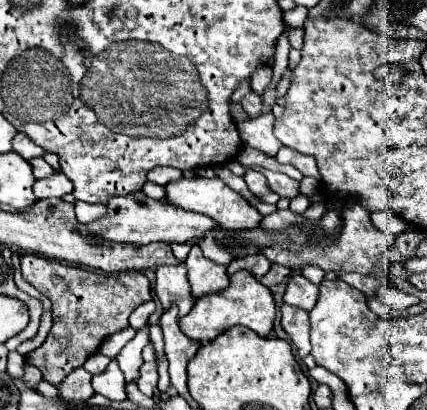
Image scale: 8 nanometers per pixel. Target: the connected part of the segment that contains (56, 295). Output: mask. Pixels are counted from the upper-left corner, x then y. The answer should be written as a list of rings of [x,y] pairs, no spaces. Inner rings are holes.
[[[32,253],[22,255],[20,265],[22,277],[52,301],[54,325],[46,341],[26,355],[26,361],[38,367],[44,379],[54,385],[62,383],[68,377],[68,373],[72,373],[76,367],[82,367],[84,361],[100,349],[106,337],[128,327],[130,313],[140,303],[152,299],[150,281],[142,273],[102,275],[62,265],[56,259],[46,259]]]

